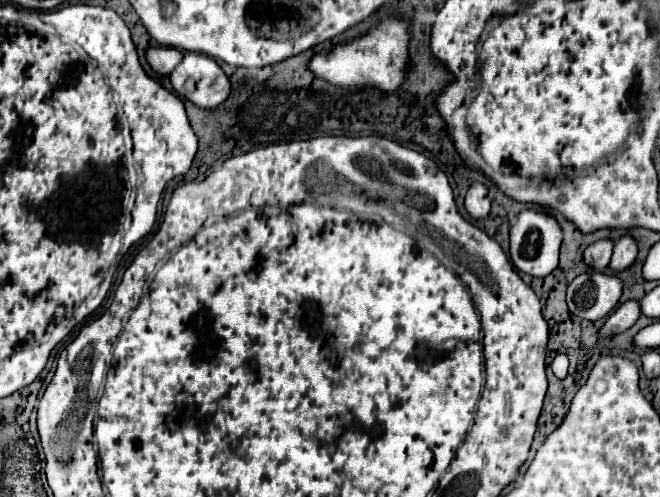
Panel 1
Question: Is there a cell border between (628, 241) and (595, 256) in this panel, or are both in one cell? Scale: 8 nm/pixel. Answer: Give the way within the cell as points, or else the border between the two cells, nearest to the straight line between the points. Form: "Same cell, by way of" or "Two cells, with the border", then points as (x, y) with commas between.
Two cells, with the border (609, 267), (615, 241)

